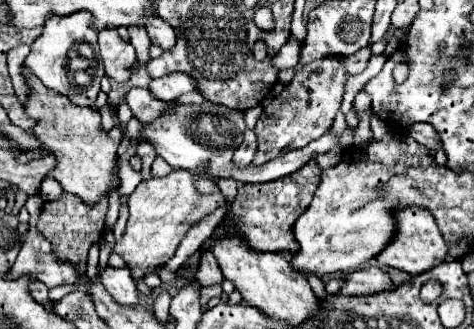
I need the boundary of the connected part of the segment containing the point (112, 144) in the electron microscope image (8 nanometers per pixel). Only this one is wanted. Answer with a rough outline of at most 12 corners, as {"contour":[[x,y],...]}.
{"contour":[[30,73],[32,133],[58,157],[50,175],[94,207],[120,187],[122,133]]}

